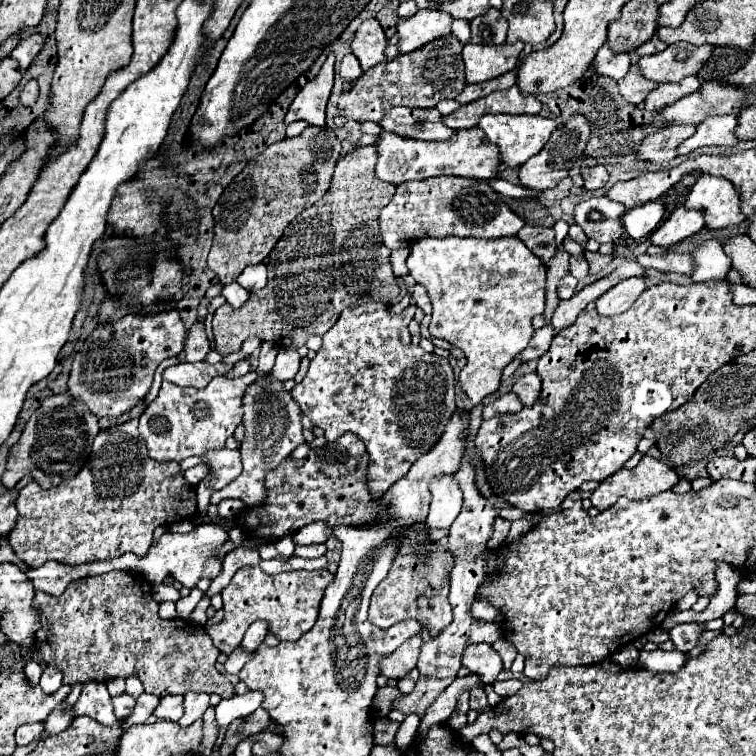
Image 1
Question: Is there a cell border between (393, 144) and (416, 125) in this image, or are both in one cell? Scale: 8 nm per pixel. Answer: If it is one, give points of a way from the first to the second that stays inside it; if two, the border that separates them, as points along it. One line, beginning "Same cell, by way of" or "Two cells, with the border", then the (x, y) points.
Two cells, with the border (383, 130), (393, 132), (403, 139), (421, 141), (446, 141), (447, 139), (452, 139), (458, 133), (458, 130)

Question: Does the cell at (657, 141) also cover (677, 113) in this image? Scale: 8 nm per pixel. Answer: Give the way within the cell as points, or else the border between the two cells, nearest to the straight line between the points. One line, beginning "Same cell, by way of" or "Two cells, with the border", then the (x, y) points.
Two cells, with the border (646, 134), (649, 134), (650, 132), (657, 130), (657, 127), (662, 127), (673, 123), (676, 123), (677, 125), (693, 124), (698, 126)

